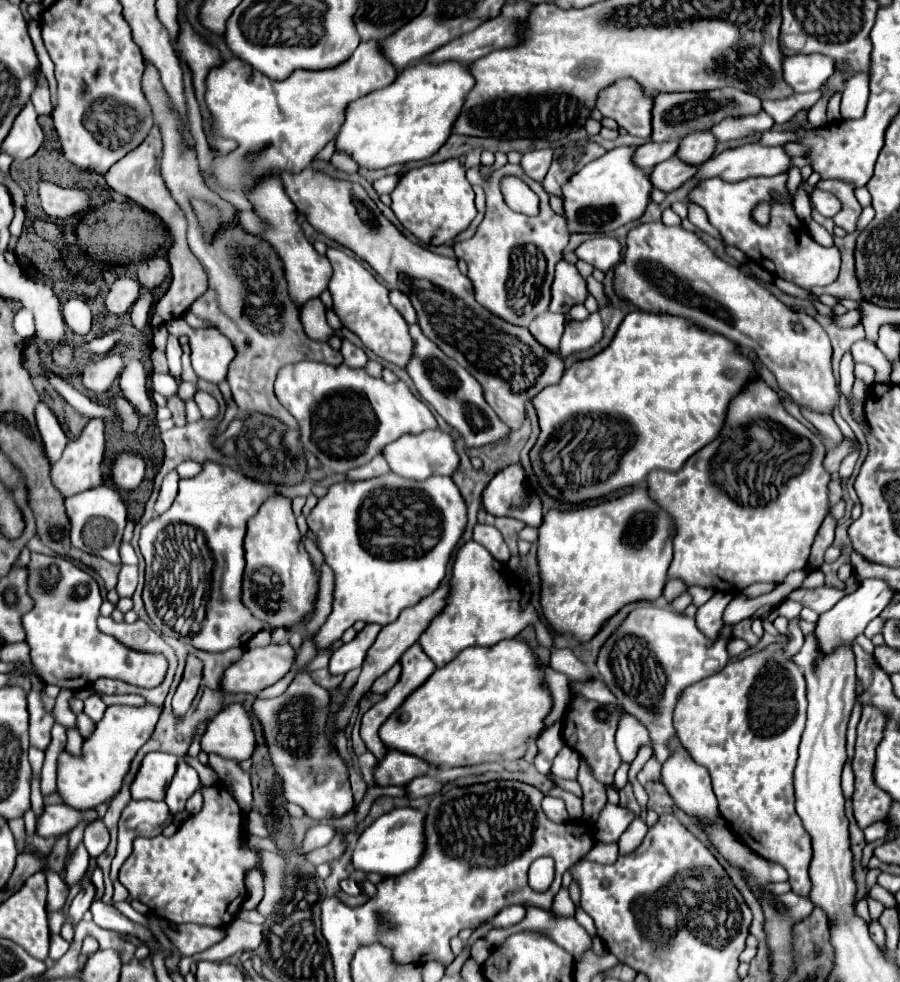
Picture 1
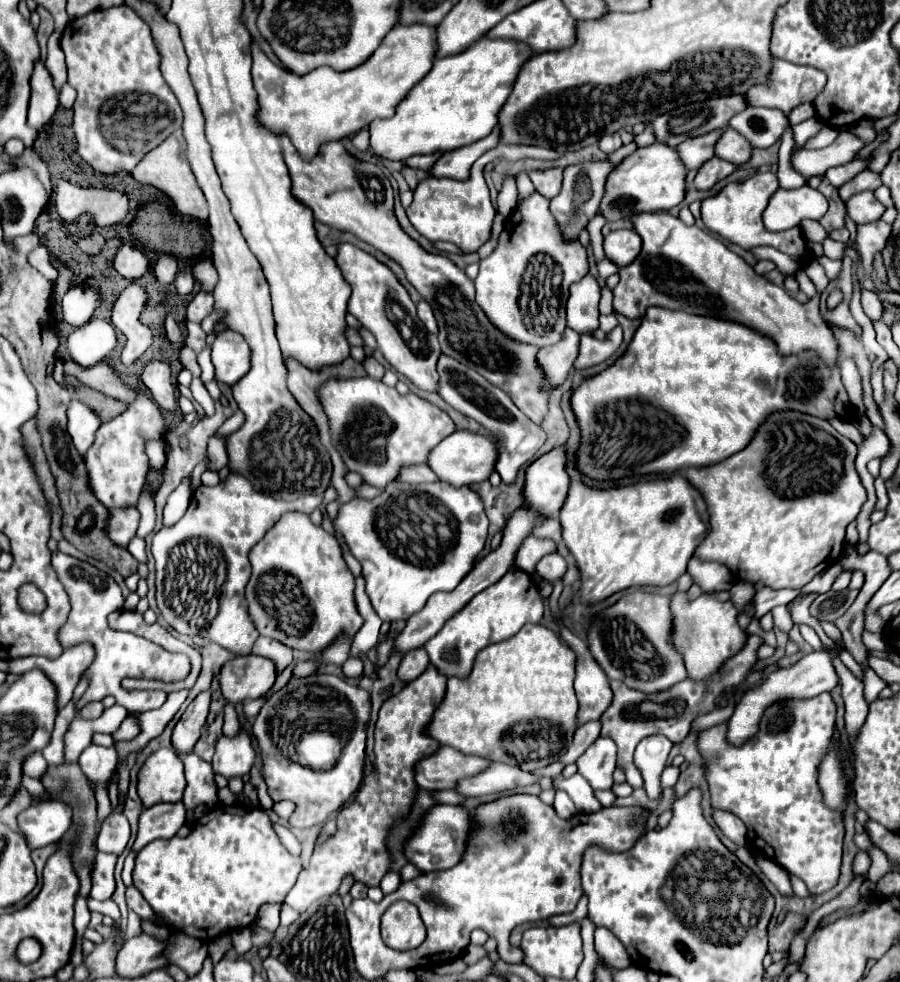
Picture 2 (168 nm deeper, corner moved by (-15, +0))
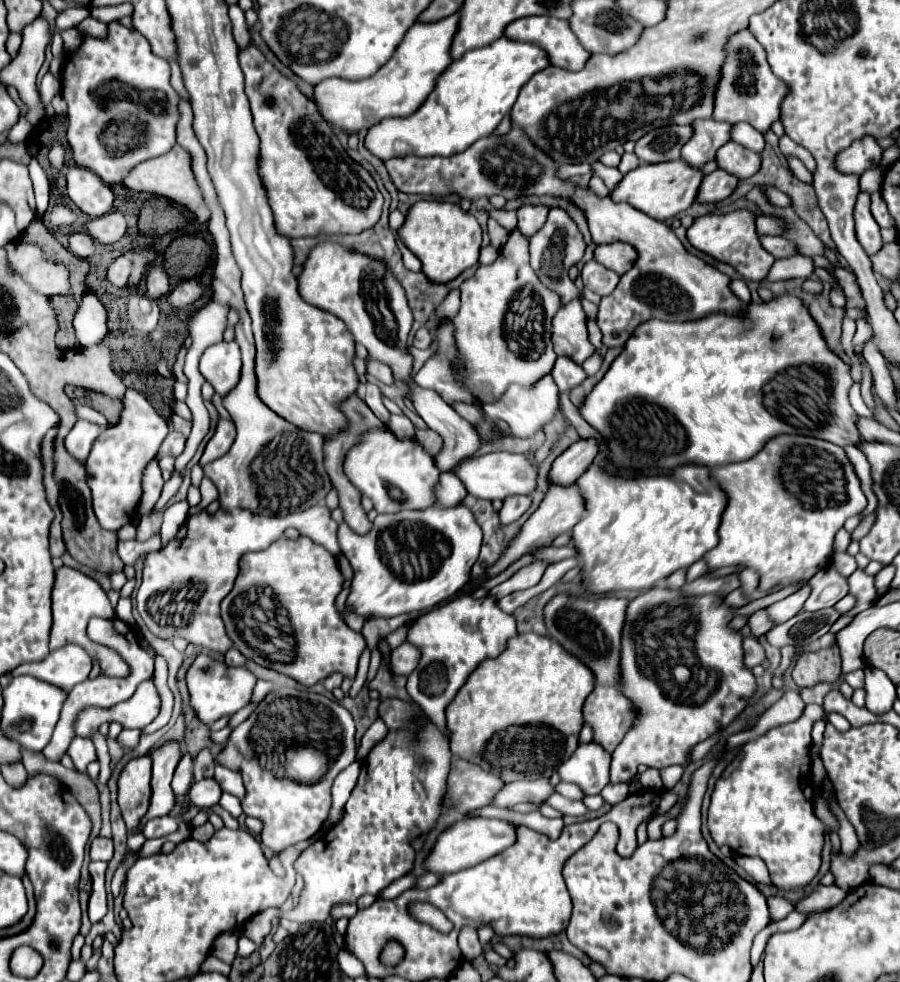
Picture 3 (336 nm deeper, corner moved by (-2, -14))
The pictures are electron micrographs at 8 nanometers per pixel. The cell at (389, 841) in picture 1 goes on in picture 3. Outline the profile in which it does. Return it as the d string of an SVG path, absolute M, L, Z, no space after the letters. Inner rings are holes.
M462 818L460 822L446 828L428 858L424 860L424 868L436 876L448 876L458 870L476 866L478 862L484 862L486 858L502 852L506 846L514 842L514 826L504 820L490 820L490 818Z

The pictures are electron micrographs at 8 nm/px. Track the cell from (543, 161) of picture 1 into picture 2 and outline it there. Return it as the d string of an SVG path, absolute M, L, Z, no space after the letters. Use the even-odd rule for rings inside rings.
M553 168L553 170L543 170L543 172L529 172L529 178L535 186L535 190L545 196L547 200L555 198L561 192L561 180L563 180L563 170Z

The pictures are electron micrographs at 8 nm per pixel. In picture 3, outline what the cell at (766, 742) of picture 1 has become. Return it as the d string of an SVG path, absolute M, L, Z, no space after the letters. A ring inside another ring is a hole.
M808 704L806 712L800 720L768 730L756 742L748 742L742 746L734 762L722 772L716 788L712 792L712 802L708 808L708 830L718 846L730 846L734 852L742 856L758 856L766 862L770 870L772 884L782 890L798 890L808 886L822 864L822 848L826 826L814 814L814 788L812 782L802 780L802 772L806 766L806 776L810 772L810 730L816 720L824 716L822 706Z

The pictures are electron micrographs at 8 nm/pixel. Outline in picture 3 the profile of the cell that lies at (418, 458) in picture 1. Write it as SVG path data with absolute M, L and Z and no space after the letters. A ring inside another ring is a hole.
M492 452L484 456L472 456L462 460L450 472L456 478L460 478L468 494L476 498L484 498L484 500L494 500L494 498L502 500L510 494L530 494L536 484L534 482L536 468L530 466L522 454L510 454L510 452Z

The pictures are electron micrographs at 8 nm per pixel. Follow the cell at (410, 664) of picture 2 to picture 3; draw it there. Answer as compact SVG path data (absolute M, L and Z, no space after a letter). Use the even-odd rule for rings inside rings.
M408 642L400 644L396 650L390 652L390 668L394 676L410 676L420 662L420 652L410 646Z

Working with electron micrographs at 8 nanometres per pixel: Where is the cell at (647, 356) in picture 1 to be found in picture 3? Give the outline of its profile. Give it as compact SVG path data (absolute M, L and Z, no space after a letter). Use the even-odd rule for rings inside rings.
M790 294L776 296L772 302L764 304L748 304L746 312L742 316L726 316L726 314L710 314L710 318L702 318L702 322L662 322L662 320L648 320L642 326L638 326L632 336L628 338L624 350L620 356L612 362L606 376L594 386L594 390L586 396L586 400L580 406L582 418L596 430L596 436L602 444L608 448L608 460L618 470L628 472L644 472L644 470L676 470L684 464L696 464L696 466L726 466L732 462L742 462L746 458L752 458L762 446L778 436L778 434L802 434L802 436L814 436L820 440L828 440L838 446L858 444L858 428L856 428L856 412L852 410L848 402L848 390L852 386L852 378L848 372L848 366L826 346L820 328L804 308L804 304Z

